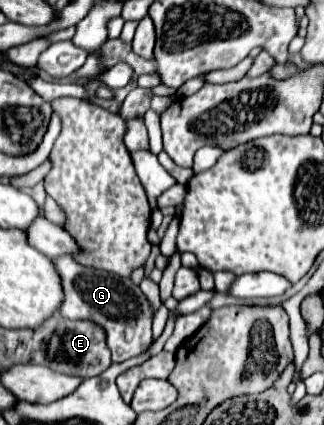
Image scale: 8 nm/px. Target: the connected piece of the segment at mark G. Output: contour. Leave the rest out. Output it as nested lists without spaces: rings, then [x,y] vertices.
[[[62,255],[52,259],[64,291],[64,301],[58,307],[58,313],[66,319],[92,319],[100,323],[108,333],[108,347],[112,351],[112,363],[122,363],[130,357],[140,355],[152,343],[152,311],[130,279],[120,279],[118,275],[96,271],[92,267],[80,267],[72,257]]]

